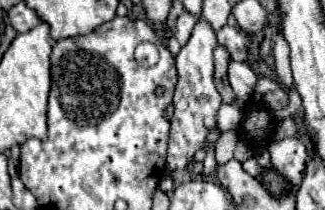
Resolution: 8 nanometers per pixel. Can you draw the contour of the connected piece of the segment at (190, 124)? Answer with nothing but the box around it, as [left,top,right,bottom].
[166,20,222,172]

